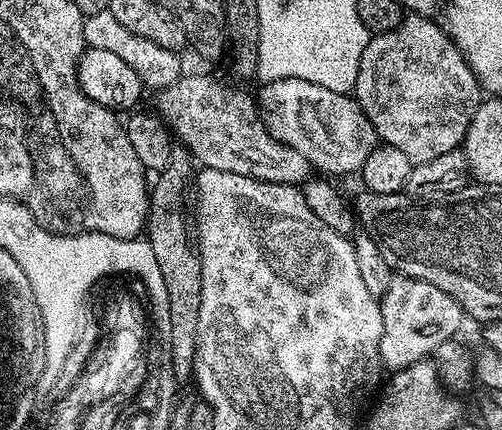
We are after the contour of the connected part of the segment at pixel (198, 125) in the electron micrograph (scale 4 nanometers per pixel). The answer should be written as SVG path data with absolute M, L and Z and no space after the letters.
M186 72L176 80L176 84L157 91L156 98L158 98L158 107L156 107L158 117L169 126L171 135L185 146L205 169L236 172L240 176L248 176L261 182L289 186L298 186L311 177L310 162L304 156L300 156L296 148L290 148L288 144L272 136L253 93L245 94L242 90L230 90L210 74Z

